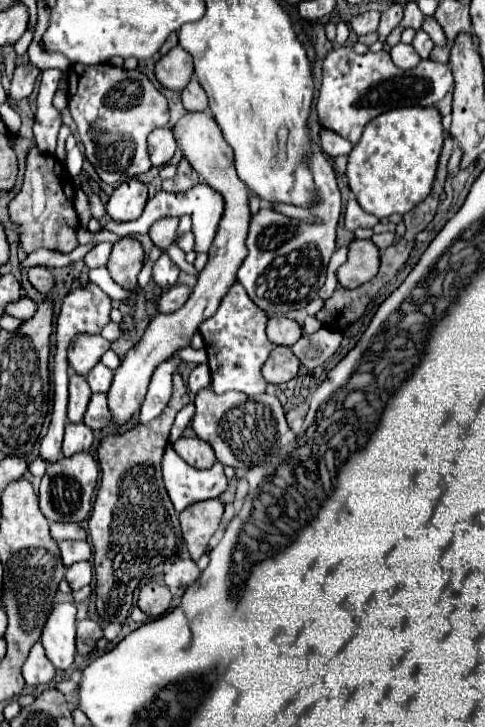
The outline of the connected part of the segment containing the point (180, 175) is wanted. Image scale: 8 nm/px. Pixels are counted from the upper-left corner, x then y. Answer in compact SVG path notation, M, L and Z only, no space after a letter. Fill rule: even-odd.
M180 160L178 172L170 180L162 180L162 190L166 192L186 192L192 186L194 170L190 170L190 164L186 160Z

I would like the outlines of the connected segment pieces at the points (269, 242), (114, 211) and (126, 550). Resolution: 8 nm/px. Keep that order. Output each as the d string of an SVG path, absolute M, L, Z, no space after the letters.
M316 144L312 146L312 150L314 154L310 160L310 168L322 198L320 204L316 204L316 214L322 218L322 224L306 224L288 218L272 210L270 206L262 206L260 212L250 220L250 232L246 240L248 256L238 268L238 282L242 282L252 302L268 316L306 308L306 304L318 296L318 290L326 280L330 256L336 250L336 224L342 210L340 190L332 164L320 154Z
M136 178L122 182L110 196L106 204L106 212L116 222L130 222L142 216L144 206L148 200L146 184L138 182Z
M174 372L172 398L158 418L100 440L98 462L102 474L88 528L94 546L96 610L106 622L124 622L132 610L134 588L146 576L158 576L160 580L186 552L178 512L174 510L162 480L162 456L168 446L174 416L188 402L190 396L186 384L180 372Z

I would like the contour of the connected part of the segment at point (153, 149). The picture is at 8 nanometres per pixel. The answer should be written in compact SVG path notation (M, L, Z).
M158 128L148 136L148 152L154 166L164 166L176 152L176 140L170 128Z

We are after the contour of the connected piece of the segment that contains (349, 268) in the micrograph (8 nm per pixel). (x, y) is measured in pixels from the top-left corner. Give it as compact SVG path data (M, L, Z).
M354 240L348 248L348 260L338 268L338 282L354 290L378 274L380 254L370 240Z

